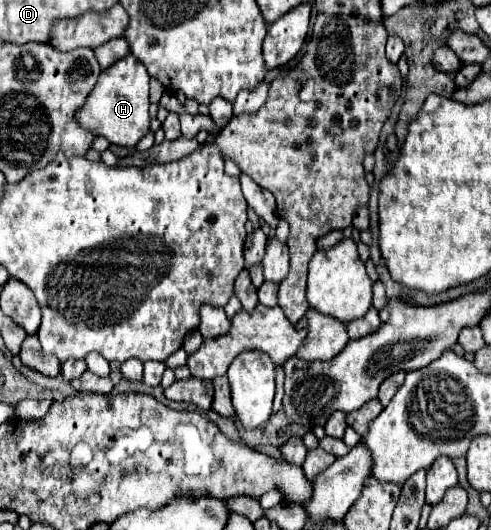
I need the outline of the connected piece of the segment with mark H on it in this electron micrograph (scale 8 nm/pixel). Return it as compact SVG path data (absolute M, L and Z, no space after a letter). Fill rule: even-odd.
M133 54L123 56L107 70L101 70L95 88L87 96L83 110L77 114L79 124L87 130L95 130L99 136L105 136L111 144L125 148L135 146L149 132L149 80L151 76L139 58Z

